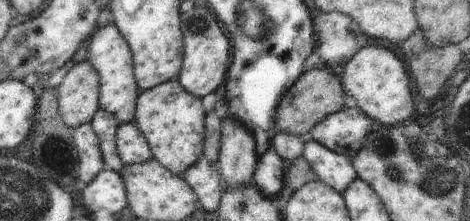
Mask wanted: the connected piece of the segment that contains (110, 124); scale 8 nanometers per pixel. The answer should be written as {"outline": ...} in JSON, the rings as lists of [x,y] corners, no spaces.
{"outline":[[[100,107],[90,123],[100,143],[104,161],[103,170],[116,171],[121,174],[125,164],[120,158],[116,144],[116,133],[121,122],[116,116]]]}

